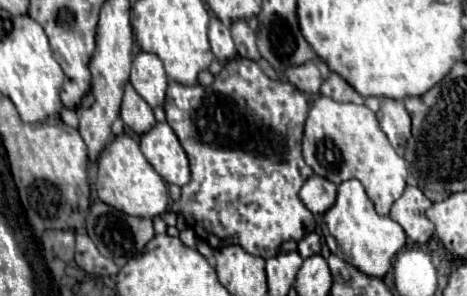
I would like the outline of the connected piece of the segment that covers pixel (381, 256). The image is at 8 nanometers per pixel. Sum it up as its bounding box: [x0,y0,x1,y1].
[322,180,406,278]

